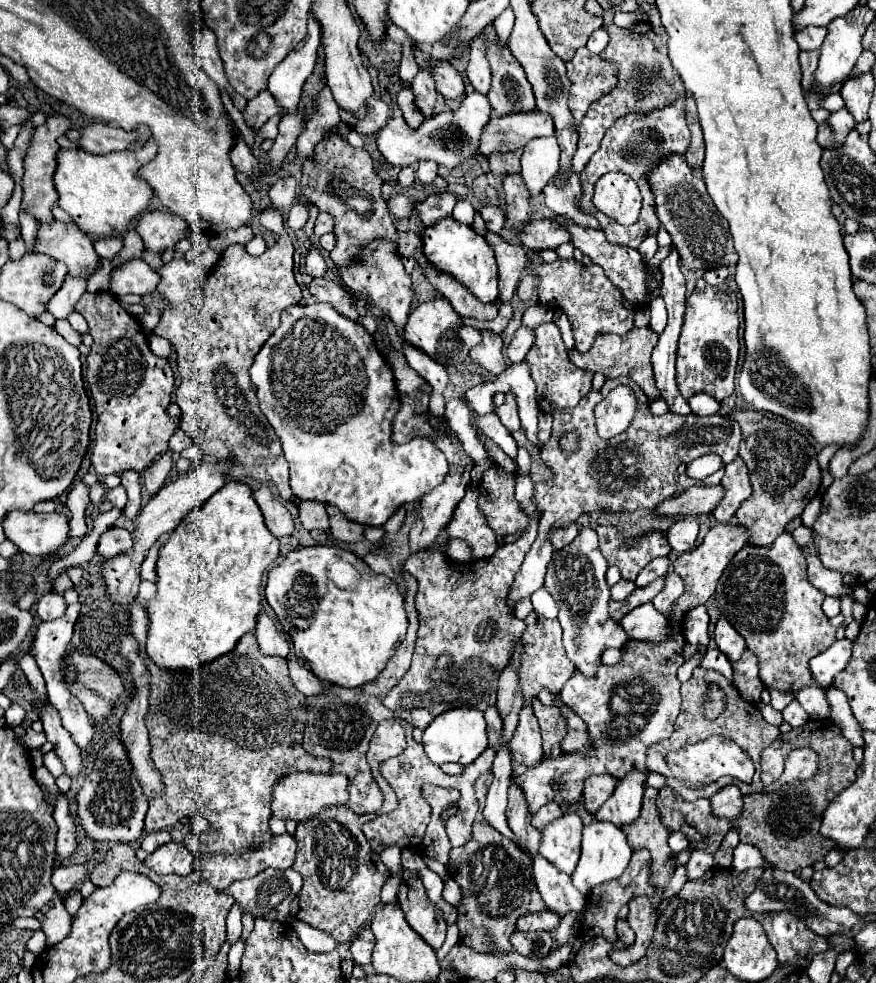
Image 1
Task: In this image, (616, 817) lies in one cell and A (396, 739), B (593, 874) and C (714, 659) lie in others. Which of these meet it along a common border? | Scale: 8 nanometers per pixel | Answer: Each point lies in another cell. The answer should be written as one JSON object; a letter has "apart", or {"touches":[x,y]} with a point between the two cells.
{"A":"apart","B":{"touches":[609,822]},"C":"apart"}

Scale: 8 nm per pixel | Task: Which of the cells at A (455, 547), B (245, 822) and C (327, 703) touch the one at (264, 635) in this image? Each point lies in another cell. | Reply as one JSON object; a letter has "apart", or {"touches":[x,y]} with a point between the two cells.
{"A":"apart","B":{"touches":[261,651]},"C":"apart"}

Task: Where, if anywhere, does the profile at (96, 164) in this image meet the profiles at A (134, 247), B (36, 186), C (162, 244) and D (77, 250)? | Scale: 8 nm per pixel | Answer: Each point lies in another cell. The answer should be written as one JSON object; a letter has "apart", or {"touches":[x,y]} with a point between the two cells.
{"A":{"touches":[127,231]},"B":{"touches":[53,177]},"C":{"touches":[141,216]},"D":{"touches":[83,231]}}

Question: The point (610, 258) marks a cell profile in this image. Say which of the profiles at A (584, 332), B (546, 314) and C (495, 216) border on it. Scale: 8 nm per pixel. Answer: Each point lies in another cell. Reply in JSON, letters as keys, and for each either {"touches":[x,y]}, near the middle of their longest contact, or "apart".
{"A":{"touches":[611,281]},"B":"apart","C":"apart"}

